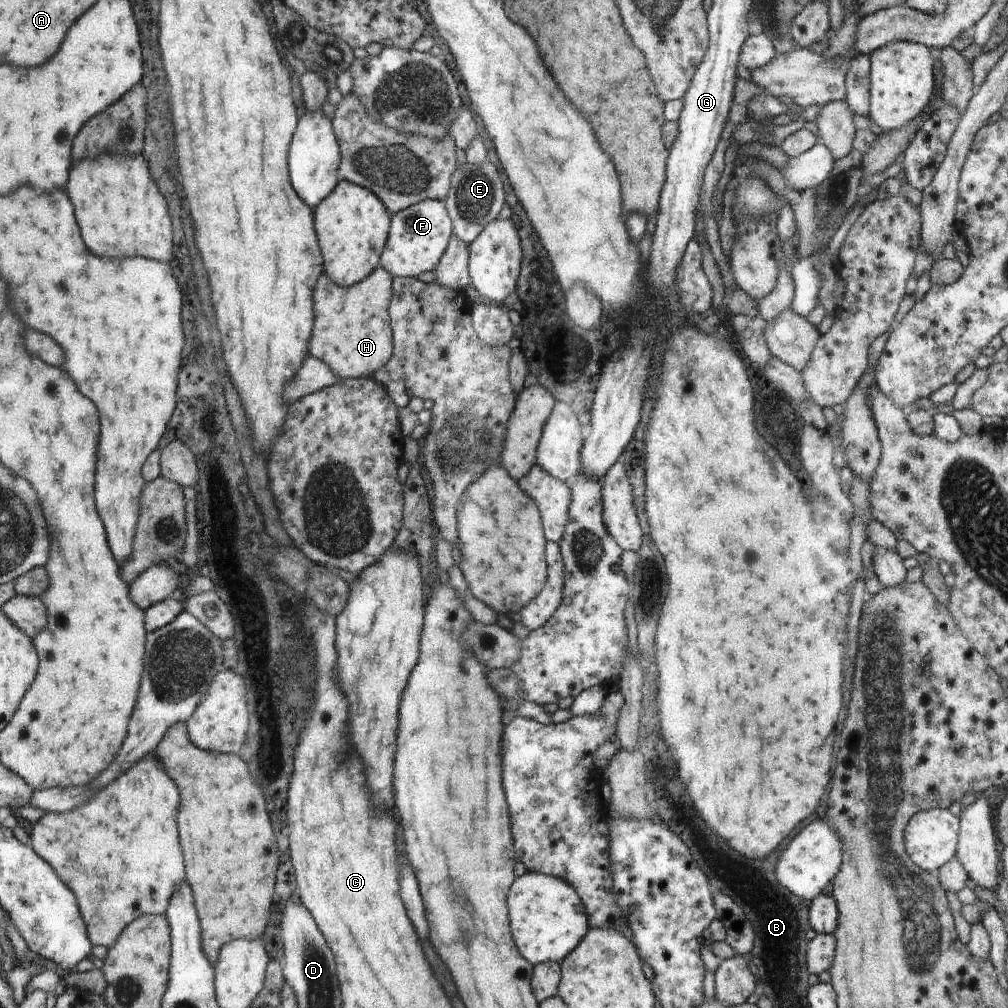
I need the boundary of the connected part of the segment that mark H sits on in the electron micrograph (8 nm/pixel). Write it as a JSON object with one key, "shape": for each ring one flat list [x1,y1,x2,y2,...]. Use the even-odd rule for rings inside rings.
{"shape":[[382,267,352,287,338,286,329,276,322,276,318,288,314,288,314,316,318,316,318,324,314,324,314,336,310,336,310,356,318,356,342,379,372,377,393,356,389,316,392,296,392,278]]}

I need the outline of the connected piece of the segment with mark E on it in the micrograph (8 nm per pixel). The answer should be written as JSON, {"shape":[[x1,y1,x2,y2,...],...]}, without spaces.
{"shape":[[488,158,482,164,468,164,468,162,459,164,457,170,453,172,448,198,444,201,452,218,453,235,470,244,486,224,497,218,506,202,500,171]]}

